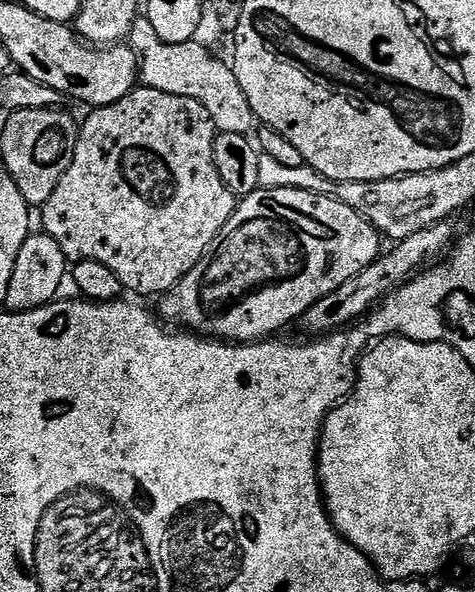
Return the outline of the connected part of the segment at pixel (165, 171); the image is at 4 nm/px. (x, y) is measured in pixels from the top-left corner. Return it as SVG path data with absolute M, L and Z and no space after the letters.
M135 86L128 95L120 98L120 102L112 102L103 108L93 109L89 114L91 116L86 121L81 121L76 150L72 154L72 162L64 178L60 178L56 190L52 190L52 198L48 198L48 202L41 205L42 232L60 245L60 250L64 250L67 261L100 262L100 266L108 266L108 270L112 270L112 274L120 278L123 289L127 293L135 292L138 296L161 297L171 292L193 270L196 262L204 258L204 254L210 249L220 230L224 230L228 218L232 218L236 207L236 197L230 193L228 186L224 186L224 182L220 182L220 174L212 158L212 146L216 135L213 120L209 117L208 110L198 101L175 94L166 94L161 90L145 86Z

